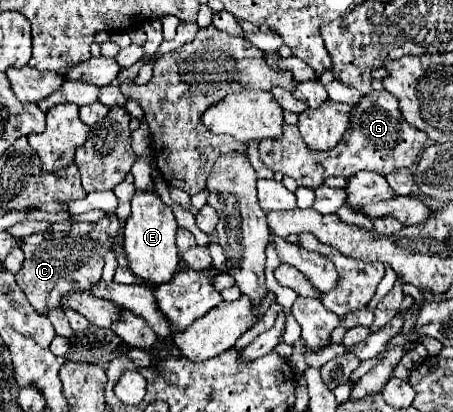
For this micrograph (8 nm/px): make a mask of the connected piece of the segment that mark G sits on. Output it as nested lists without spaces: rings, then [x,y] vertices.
[[[386,89],[372,91],[360,99],[352,107],[352,125],[348,127],[348,133],[344,133],[344,139],[340,145],[336,145],[330,151],[316,153],[312,149],[306,149],[304,139],[298,133],[296,125],[284,125],[284,137],[278,137],[276,141],[262,141],[260,143],[260,159],[266,167],[272,171],[280,171],[282,175],[290,175],[296,179],[298,185],[316,189],[324,183],[326,177],[350,177],[362,169],[376,171],[382,177],[388,173],[394,173],[402,167],[412,167],[416,163],[414,157],[418,157],[426,145],[426,133],[420,129],[414,129],[408,125],[398,109],[398,101],[388,93]]]

